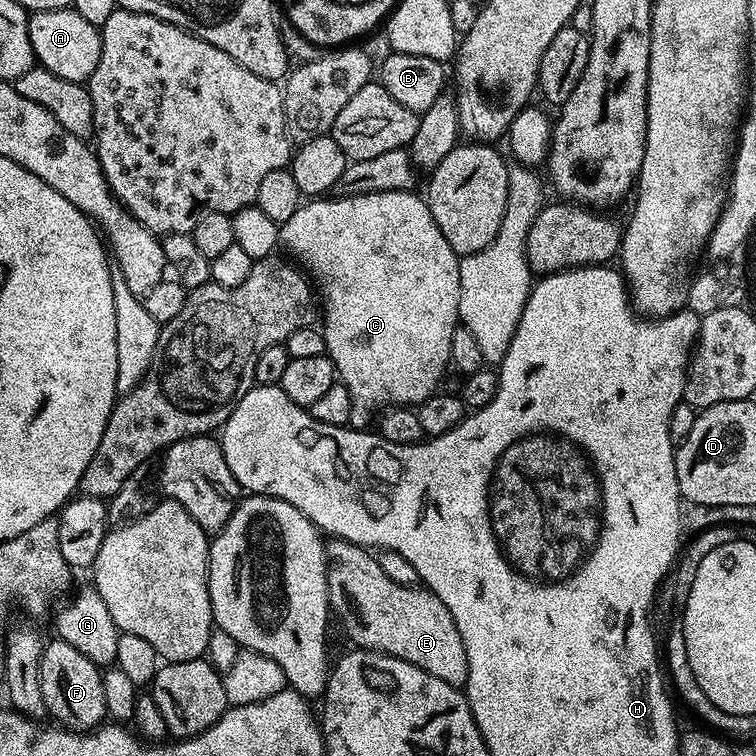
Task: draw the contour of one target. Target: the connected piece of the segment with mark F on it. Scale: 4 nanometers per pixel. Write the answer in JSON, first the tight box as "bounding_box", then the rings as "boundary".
{"bounding_box":[41,638,108,732],"boundary":[[[52,638],[45,643],[41,656],[41,688],[45,710],[57,725],[74,732],[91,732],[105,723],[108,711],[102,695],[102,672],[86,654],[74,650],[70,642]]]}

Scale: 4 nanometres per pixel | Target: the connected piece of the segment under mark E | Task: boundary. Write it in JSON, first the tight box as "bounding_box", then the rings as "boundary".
{"bounding_box":[326,538,468,689],"boundary":[[[332,538],[327,541],[326,551],[328,554],[328,606],[331,615],[335,619],[336,616],[340,619],[345,634],[356,643],[353,645],[357,649],[402,658],[410,662],[410,666],[418,666],[418,670],[426,670],[426,674],[434,674],[434,678],[442,678],[442,682],[458,689],[463,689],[467,685],[468,663],[462,634],[458,634],[458,626],[454,626],[454,618],[450,618],[450,610],[446,610],[446,606],[434,593],[423,586],[412,587],[394,582],[382,570],[375,555],[359,544]]]}

